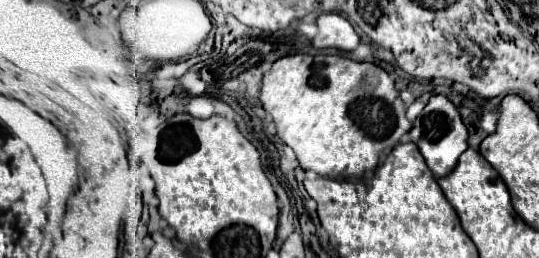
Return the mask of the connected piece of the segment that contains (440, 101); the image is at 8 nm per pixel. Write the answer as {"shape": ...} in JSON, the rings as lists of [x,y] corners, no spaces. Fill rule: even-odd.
{"shape":[[[441,94],[431,96],[429,104],[421,110],[417,120],[413,122],[409,136],[411,136],[411,142],[417,144],[419,152],[423,154],[423,158],[435,178],[447,176],[457,166],[459,156],[467,150],[467,128],[461,122],[459,110],[455,108],[455,104],[447,96],[441,96]]]}

